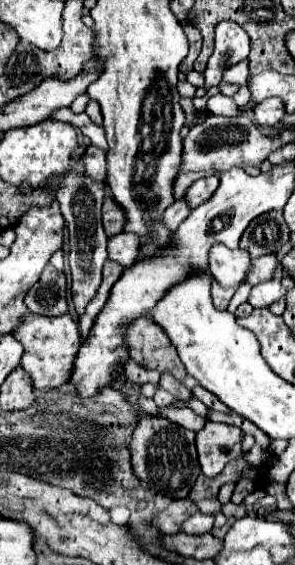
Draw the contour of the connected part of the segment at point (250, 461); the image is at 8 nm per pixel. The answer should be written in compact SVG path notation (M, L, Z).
M210 411L208 413L208 419L212 421L224 421L224 423L234 423L238 425L244 433L250 433L256 437L256 445L244 453L240 457L240 467L242 467L242 473L244 475L244 469L252 469L252 471L260 471L258 477L256 477L256 489L266 489L268 487L268 473L270 473L270 467L272 467L272 459L270 459L270 437L266 437L266 433L262 433L254 423L246 421L244 417L238 417L236 413L228 413L228 415L222 415L222 413L216 413L216 411Z

